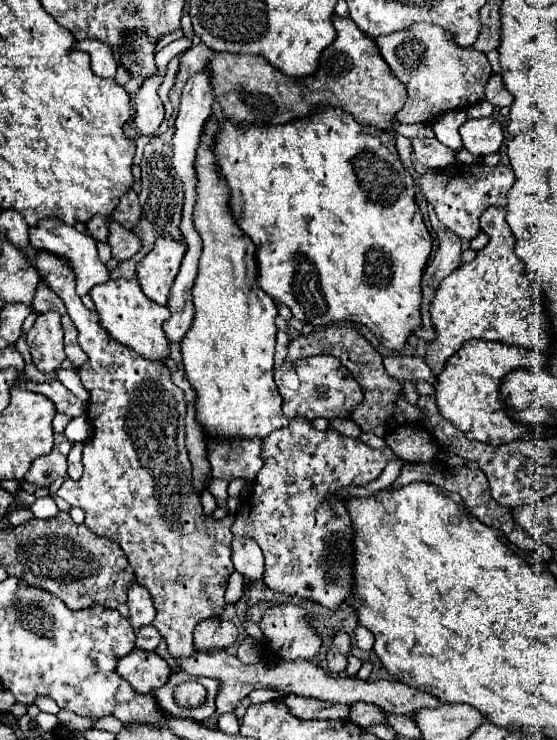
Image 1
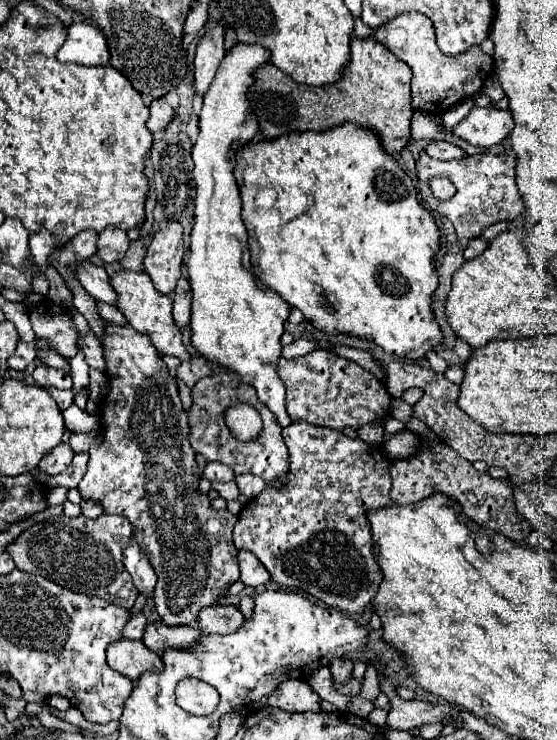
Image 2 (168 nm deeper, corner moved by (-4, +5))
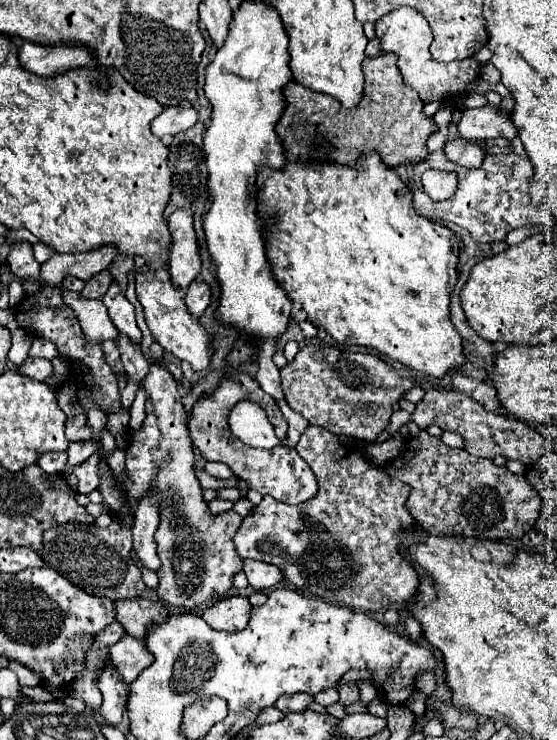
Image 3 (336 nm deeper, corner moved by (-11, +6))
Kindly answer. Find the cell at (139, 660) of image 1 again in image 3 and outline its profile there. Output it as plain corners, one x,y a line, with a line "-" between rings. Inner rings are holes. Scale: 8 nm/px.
126,635
122,641
110,647
110,661
116,665
122,679
130,685
140,671
144,671
154,659
152,653
148,653
148,647
144,641
136,641
134,637

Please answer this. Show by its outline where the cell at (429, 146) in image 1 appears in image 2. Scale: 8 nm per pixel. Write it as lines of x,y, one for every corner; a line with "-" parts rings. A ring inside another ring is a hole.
435,140
431,142
427,148
427,154
437,158
437,160
461,160
467,156
465,150
461,150
459,146
455,144
449,144
449,142
443,142
443,140

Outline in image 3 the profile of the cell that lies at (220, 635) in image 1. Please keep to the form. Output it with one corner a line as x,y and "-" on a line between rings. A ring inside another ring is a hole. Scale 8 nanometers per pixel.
230,597
230,599
218,601
212,607
204,609
202,619
212,629
234,633
234,631
246,629
248,619
250,619
250,611
252,611
252,605
248,603
246,597

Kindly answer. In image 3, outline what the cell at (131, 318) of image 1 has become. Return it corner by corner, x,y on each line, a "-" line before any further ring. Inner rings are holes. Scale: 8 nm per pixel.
148,271
148,273
138,273
136,275
136,297
140,305
144,307
144,317
148,323
148,329
154,337
156,343
164,347
164,351
170,351
182,361
188,361
194,371
202,371
210,363
210,335
204,331
204,327
198,323
198,319
190,317
186,305
184,305
184,291
172,287
168,271

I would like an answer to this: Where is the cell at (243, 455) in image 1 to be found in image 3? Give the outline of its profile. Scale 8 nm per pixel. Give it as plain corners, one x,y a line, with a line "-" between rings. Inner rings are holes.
226,373
222,379
220,379
220,385
212,391
212,393
206,393
206,397
198,399
190,411
190,417
188,417
188,429
190,429
190,437
194,441
194,447
202,453
204,459
208,461
222,461
226,463
234,475
238,479
244,479
250,483
250,487
262,495
272,495
274,499
282,501
282,503
288,503
288,505
300,505
304,501
308,501
310,497
316,495
318,491
318,485
316,485
316,477
312,473
312,469
308,467
308,463
292,449
292,447
284,447
284,445
278,445
270,451
266,449
252,449
248,445
244,445
242,441
238,441
230,427
228,427
228,415
230,415
230,409
240,401
240,399
254,399
268,415
270,423
274,425
274,431
280,439
286,437
288,433
288,423
282,415
282,411
278,409
276,401
262,391
262,387
248,375
248,373

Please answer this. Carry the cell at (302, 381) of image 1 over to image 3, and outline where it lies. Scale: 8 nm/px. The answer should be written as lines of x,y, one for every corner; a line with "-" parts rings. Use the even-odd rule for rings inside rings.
306,345
298,351
298,355
282,369
282,389
286,395
286,403
300,413
308,423
320,425
328,429
334,435
352,435
364,441
374,441
390,423
390,417
394,413
392,405
394,399
400,401
400,397
414,387
414,381
402,379
392,371
390,365
380,361
374,355
366,353
352,353
352,351
340,351
334,347
320,347
320,345

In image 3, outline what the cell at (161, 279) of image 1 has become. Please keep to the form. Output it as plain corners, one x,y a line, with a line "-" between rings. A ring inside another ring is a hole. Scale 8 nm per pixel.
174,211
168,219
168,231
172,237
168,261
170,281
178,289
186,289
200,273
200,255
196,245
196,233
192,227
192,211

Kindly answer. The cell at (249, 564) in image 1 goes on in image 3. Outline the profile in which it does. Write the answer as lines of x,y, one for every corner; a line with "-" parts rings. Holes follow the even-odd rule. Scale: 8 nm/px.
252,559
244,561
244,573
248,577
248,583
256,591
268,591
282,581
280,569
276,565
264,563
264,561
252,561

